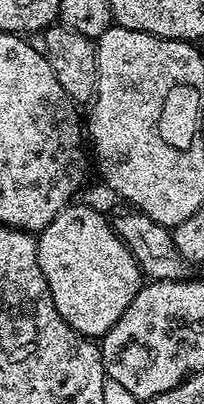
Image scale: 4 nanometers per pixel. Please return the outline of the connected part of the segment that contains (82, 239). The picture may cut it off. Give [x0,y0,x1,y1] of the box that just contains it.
[36,207,142,341]

